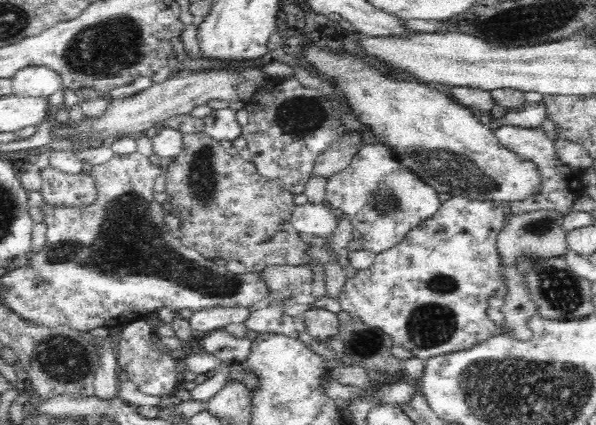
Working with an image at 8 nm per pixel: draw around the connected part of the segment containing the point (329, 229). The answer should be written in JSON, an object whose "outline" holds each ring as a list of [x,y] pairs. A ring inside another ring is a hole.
{"outline":[[[305,201],[296,205],[290,215],[291,225],[300,233],[328,237],[334,233],[338,220],[327,204],[315,205]]]}

